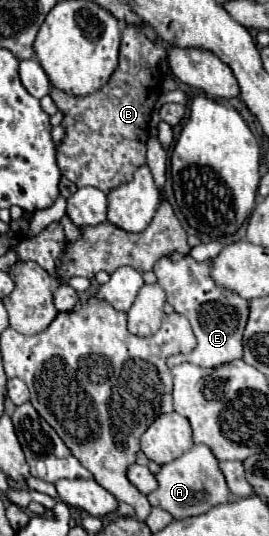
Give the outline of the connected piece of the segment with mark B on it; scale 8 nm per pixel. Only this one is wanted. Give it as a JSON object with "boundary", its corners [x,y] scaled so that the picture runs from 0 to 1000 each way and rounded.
{"boundary":[[[472,47],[450,65],[442,121],[383,166],[323,181],[264,181],[219,166],[182,174],[234,211],[227,237],[242,241],[242,259],[212,274],[212,304],[234,330],[286,349],[361,349],[383,360],[494,334],[502,315],[539,304],[546,237],[599,177],[606,136],[591,118],[606,110],[613,91],[599,84],[554,76],[517,50]]]}

